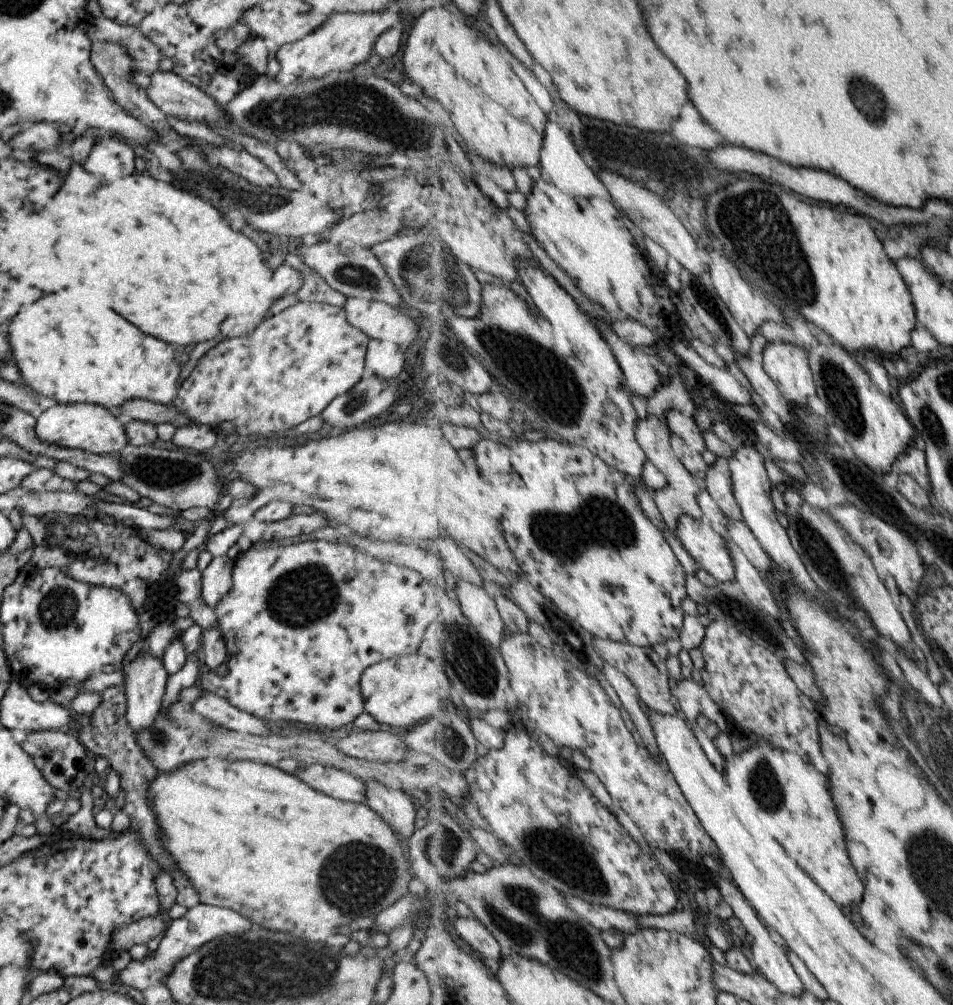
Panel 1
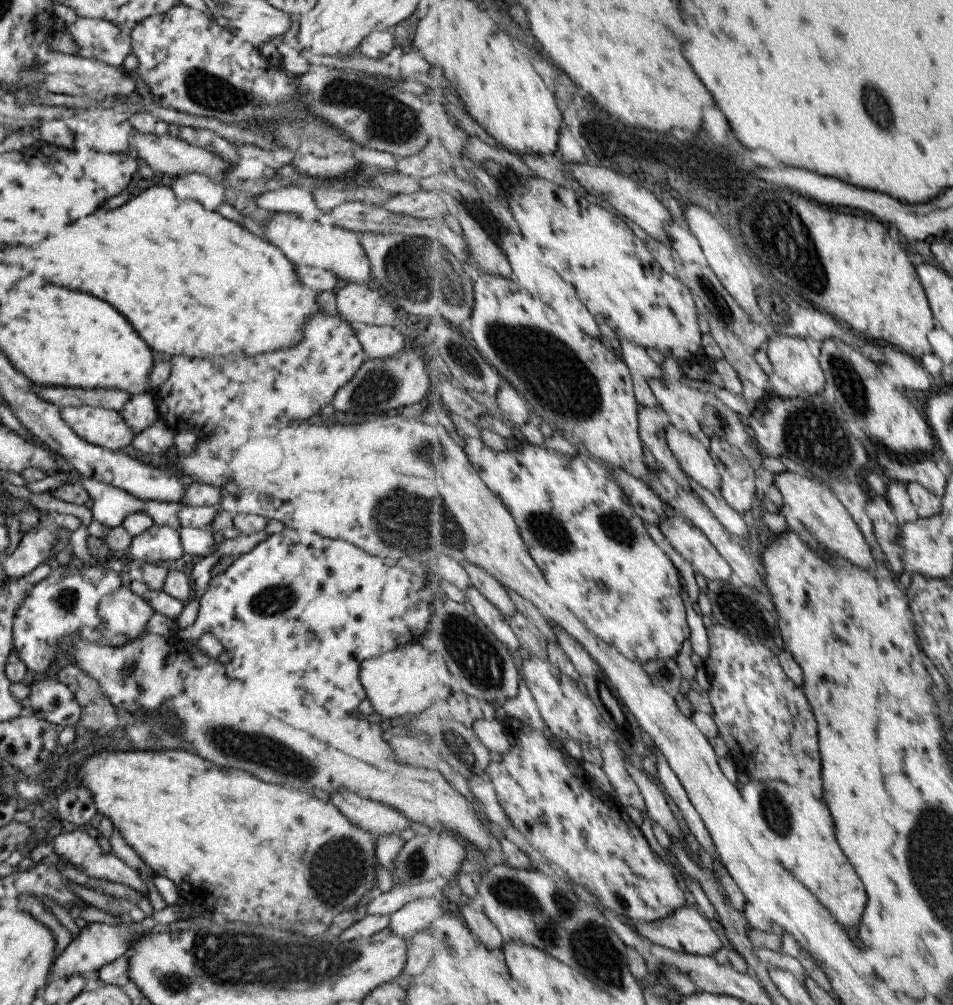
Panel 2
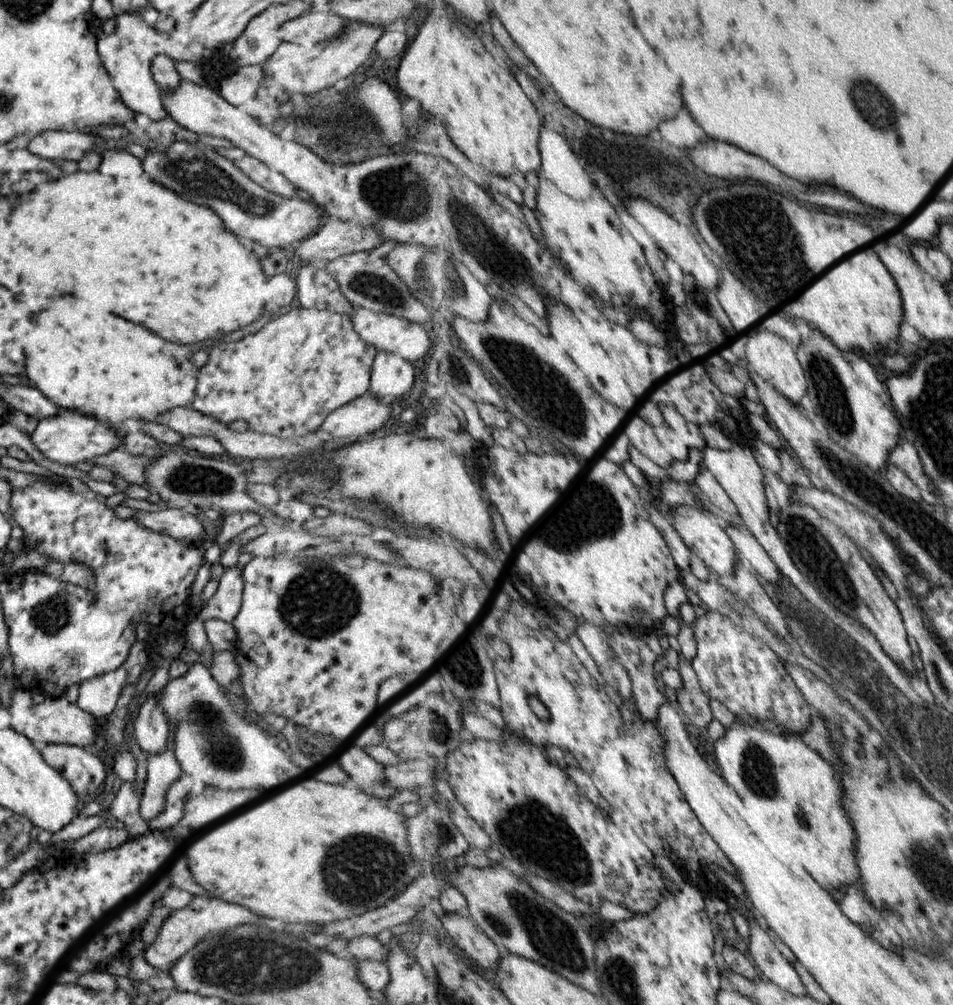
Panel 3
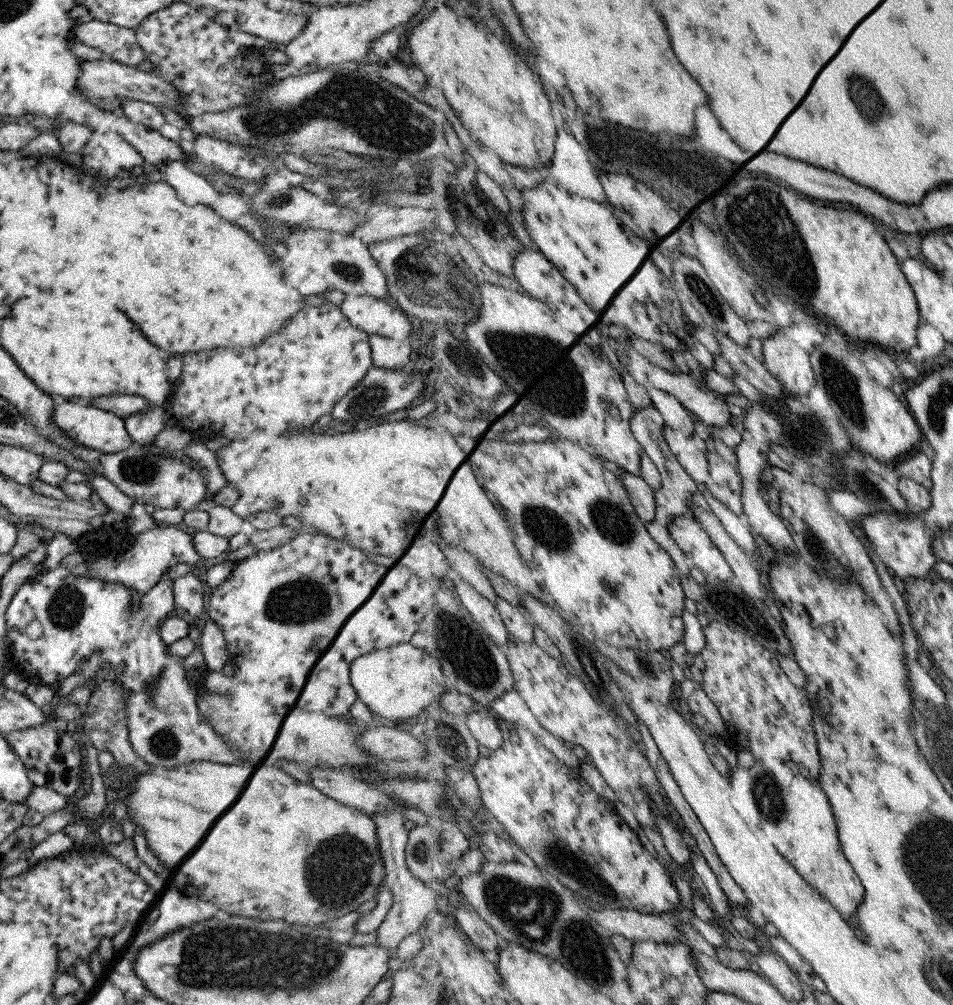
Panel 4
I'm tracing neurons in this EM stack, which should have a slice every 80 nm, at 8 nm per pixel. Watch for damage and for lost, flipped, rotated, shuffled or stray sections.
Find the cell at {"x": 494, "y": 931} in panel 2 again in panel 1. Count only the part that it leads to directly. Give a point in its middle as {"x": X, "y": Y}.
{"x": 475, "y": 934}

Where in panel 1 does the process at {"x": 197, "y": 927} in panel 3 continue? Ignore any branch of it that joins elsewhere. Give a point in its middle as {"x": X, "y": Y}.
{"x": 201, "y": 923}

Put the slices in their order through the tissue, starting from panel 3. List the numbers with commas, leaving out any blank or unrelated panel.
3, 1, 4, 2

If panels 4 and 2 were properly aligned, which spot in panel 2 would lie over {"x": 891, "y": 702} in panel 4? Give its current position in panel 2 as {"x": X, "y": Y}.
{"x": 893, "y": 704}

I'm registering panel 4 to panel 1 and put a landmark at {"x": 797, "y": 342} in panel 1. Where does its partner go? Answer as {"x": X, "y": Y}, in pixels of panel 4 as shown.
{"x": 792, "y": 338}

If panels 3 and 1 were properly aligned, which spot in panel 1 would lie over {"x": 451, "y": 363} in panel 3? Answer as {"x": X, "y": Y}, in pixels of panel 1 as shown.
{"x": 444, "y": 356}

